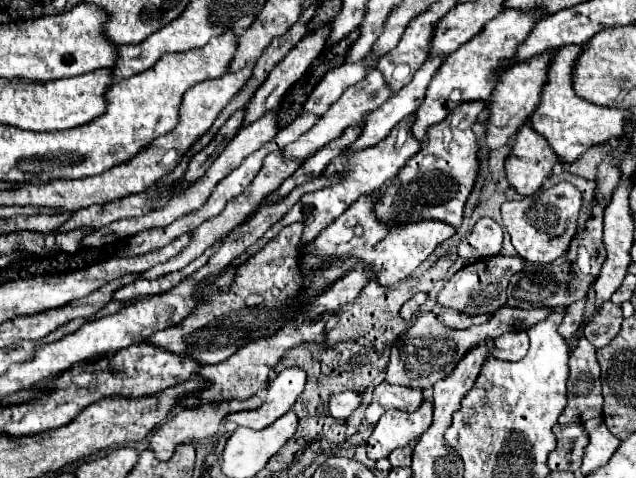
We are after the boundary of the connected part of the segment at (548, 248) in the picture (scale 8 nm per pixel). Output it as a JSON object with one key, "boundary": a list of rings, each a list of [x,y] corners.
{"boundary":[[[560,182],[548,188],[540,196],[532,198],[530,204],[528,204],[528,198],[504,202],[502,220],[506,224],[506,230],[512,236],[512,244],[518,256],[528,262],[538,262],[538,264],[548,264],[564,256],[570,240],[574,238],[578,230],[580,206],[582,206],[582,196],[570,182]]]}

